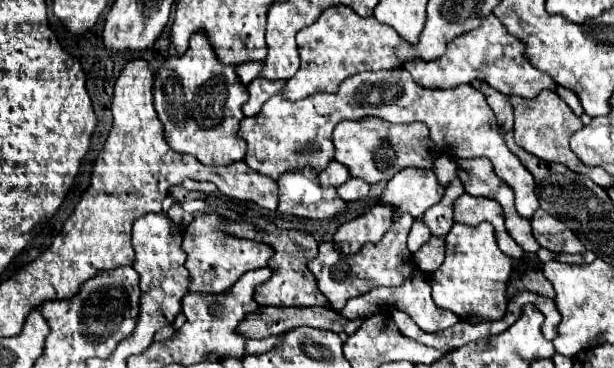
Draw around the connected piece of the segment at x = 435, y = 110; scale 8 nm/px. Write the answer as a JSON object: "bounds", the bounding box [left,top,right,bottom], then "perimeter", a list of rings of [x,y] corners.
{"bounds":[240,69,538,219],"perimeter":[[[406,69],[358,73],[340,85],[338,93],[314,93],[300,101],[288,101],[282,95],[272,95],[254,117],[244,117],[240,123],[240,137],[246,139],[248,151],[244,161],[274,181],[286,173],[310,165],[318,173],[334,159],[332,131],[344,119],[380,117],[390,123],[422,121],[430,129],[432,141],[448,155],[456,159],[486,157],[492,161],[496,175],[506,181],[516,195],[516,211],[530,219],[538,209],[538,197],[534,191],[532,173],[520,163],[520,159],[506,147],[500,137],[496,115],[488,107],[486,97],[472,85],[460,85],[452,89],[428,89],[418,85]]]}

